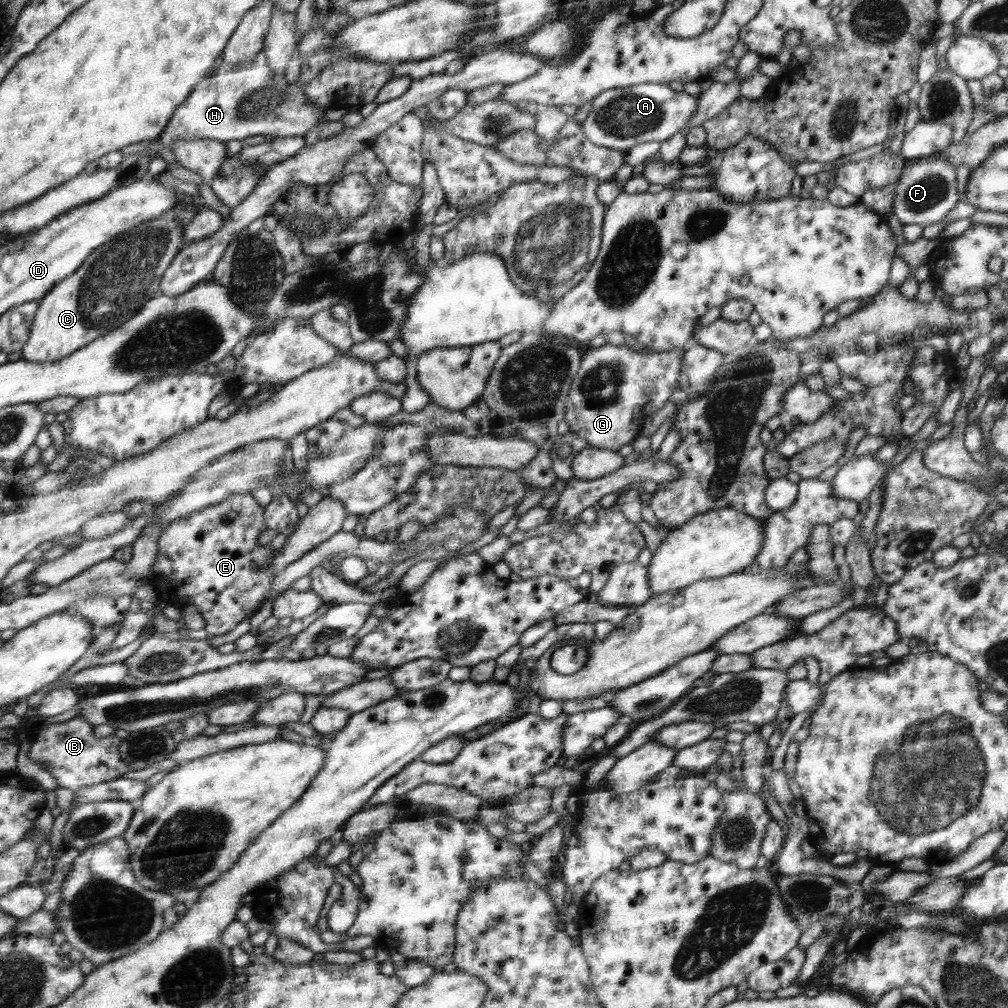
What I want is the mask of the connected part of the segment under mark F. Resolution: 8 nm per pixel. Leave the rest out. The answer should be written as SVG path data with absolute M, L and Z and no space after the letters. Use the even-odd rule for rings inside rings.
M939 156L921 157L920 159L908 159L901 176L896 180L896 192L893 200L893 212L891 216L902 225L920 225L928 227L938 225L960 200L957 187L957 171L952 163Z

